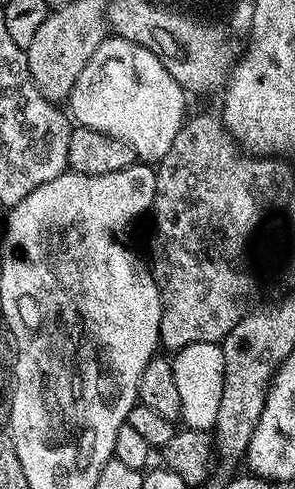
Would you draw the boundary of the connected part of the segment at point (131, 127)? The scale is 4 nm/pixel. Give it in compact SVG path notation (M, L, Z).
M108 37L99 46L97 53L89 57L89 65L81 69L81 77L77 77L77 85L73 85L71 90L69 115L80 127L97 129L97 133L105 133L133 145L140 160L155 165L165 157L165 153L169 153L173 137L177 137L177 133L183 128L185 116L188 114L186 98L188 96L183 86L173 81L173 77L169 77L165 65L161 65L161 61L157 61L157 57L149 53L149 49L133 41Z

